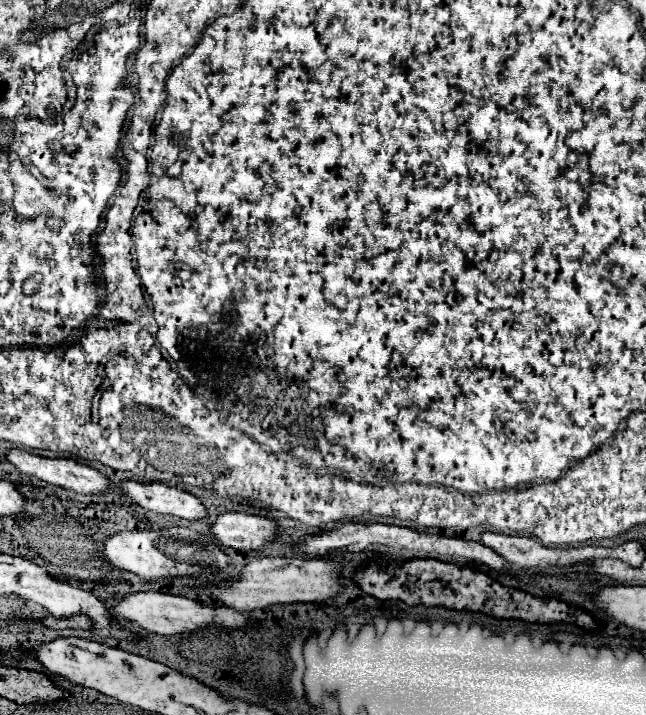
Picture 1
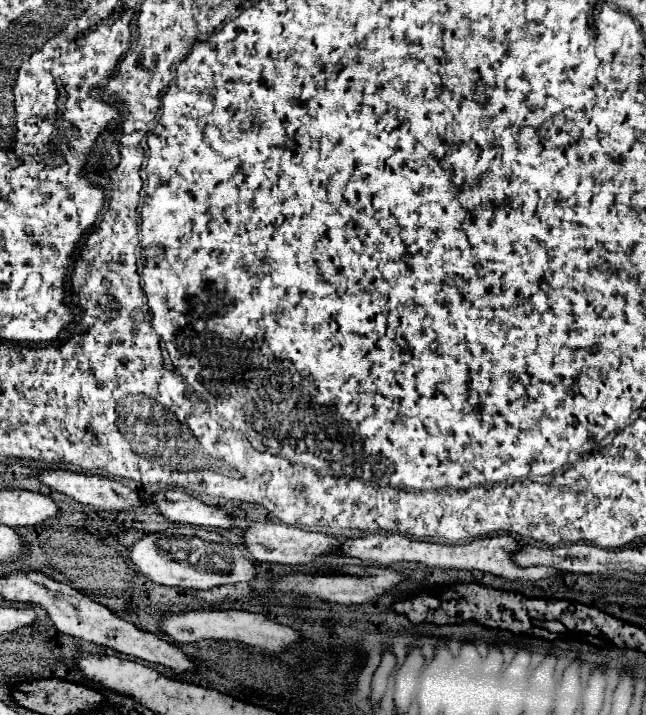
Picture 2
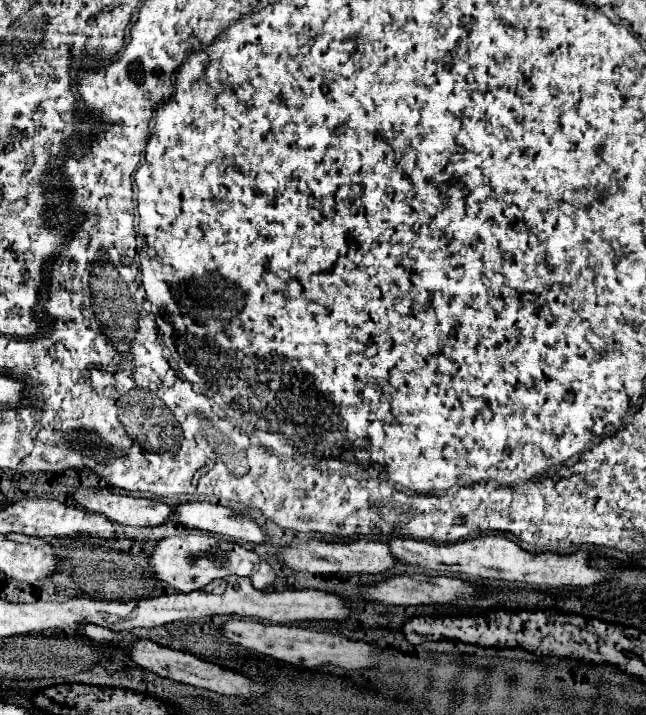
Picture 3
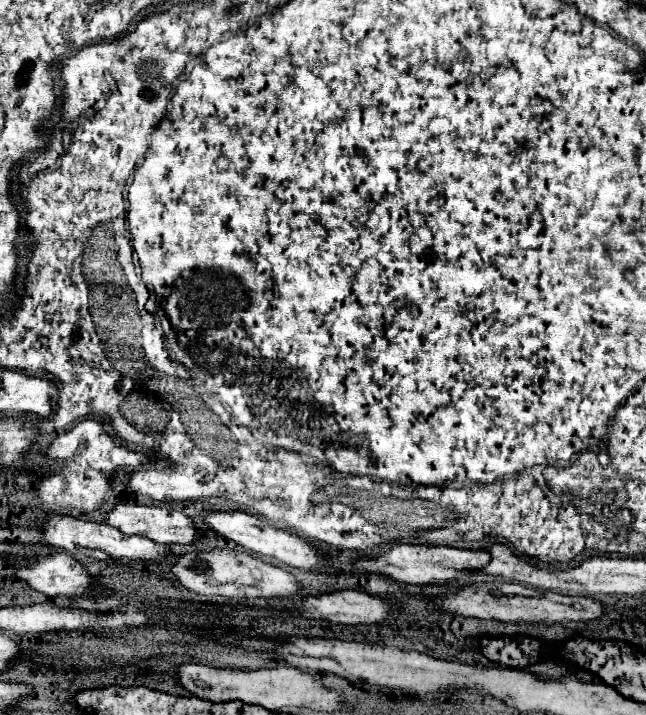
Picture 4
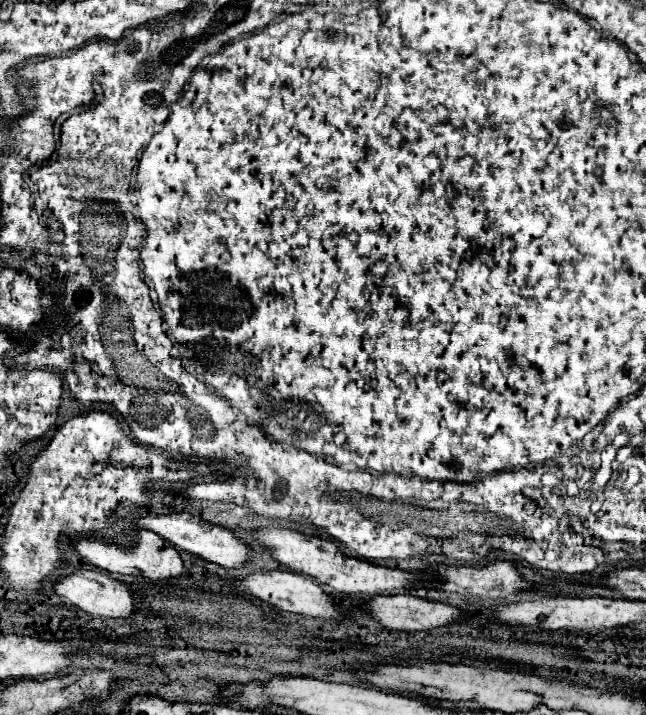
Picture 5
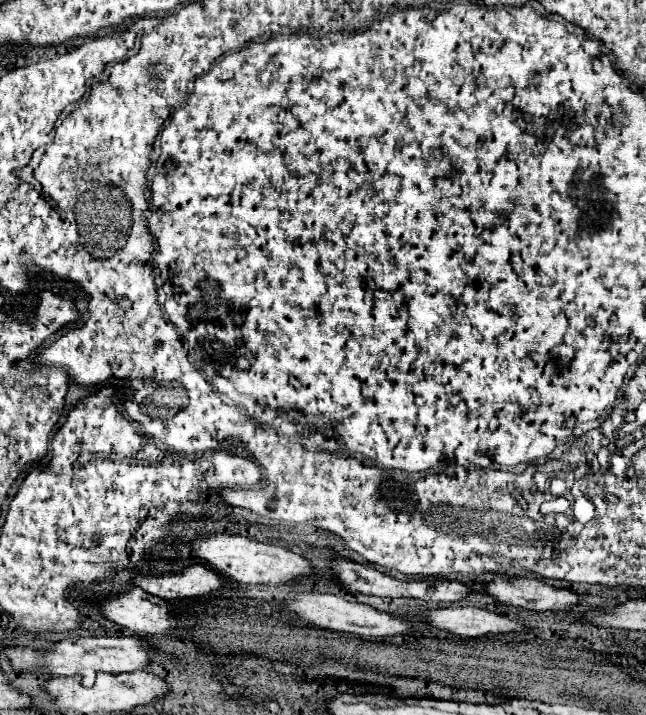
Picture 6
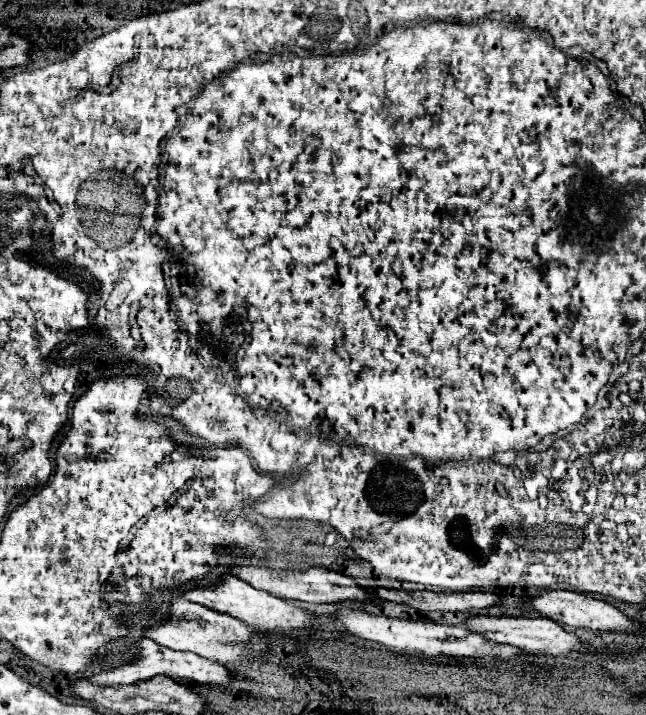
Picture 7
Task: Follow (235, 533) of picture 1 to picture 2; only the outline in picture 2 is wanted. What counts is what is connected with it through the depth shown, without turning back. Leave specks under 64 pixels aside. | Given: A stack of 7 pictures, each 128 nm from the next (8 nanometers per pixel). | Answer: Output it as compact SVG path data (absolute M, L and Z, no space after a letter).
M254 522L252 526L244 530L244 546L252 554L252 558L258 562L278 562L278 564L302 566L302 564L308 564L314 556L336 552L340 542L334 536L306 532L302 528L286 526L282 522Z

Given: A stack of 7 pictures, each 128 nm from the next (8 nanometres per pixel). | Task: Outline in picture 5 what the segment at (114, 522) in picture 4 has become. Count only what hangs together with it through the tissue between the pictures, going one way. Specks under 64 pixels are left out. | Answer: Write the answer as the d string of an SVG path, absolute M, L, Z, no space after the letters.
M182 512L182 514L148 514L148 516L138 518L136 526L144 528L144 530L152 530L154 534L158 534L164 540L168 540L170 544L174 544L176 548L182 548L204 560L216 562L224 568L242 568L248 560L248 550L246 550L244 540L236 538L232 532L228 532L220 526L214 526L214 524L210 524L198 516L186 514L186 512Z

